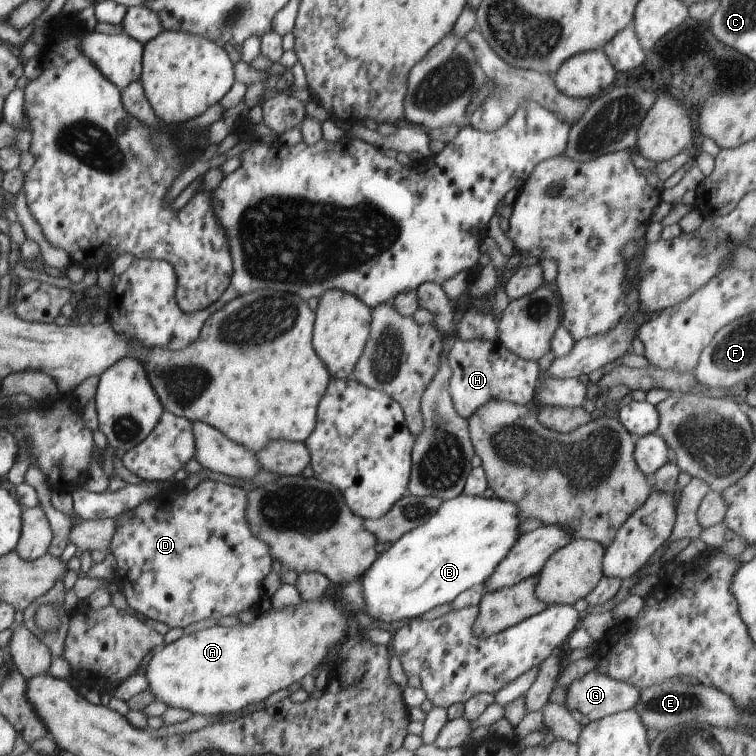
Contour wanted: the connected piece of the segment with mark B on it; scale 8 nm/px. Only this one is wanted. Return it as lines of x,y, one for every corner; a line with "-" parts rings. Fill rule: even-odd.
462,492
456,498
443,501
422,526
409,530
400,540
393,542
386,552
378,553
362,578
365,611
378,622
394,624
408,618
418,619
435,606
450,604
460,592
473,588
475,584
485,583
494,574
498,564
508,556
510,548
522,536
520,523
520,508
510,500
500,500
496,496
468,496

